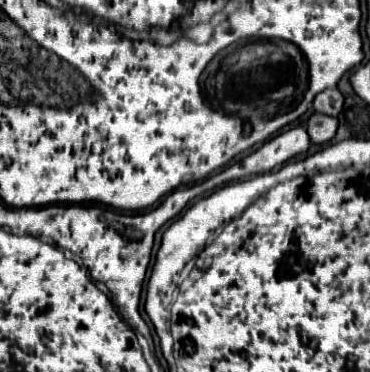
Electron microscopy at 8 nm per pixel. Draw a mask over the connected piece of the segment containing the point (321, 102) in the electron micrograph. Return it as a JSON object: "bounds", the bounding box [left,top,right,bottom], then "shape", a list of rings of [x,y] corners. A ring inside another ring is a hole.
{"bounds":[313,89,343,117],"shape":[[[327,89],[315,95],[313,99],[313,107],[317,113],[325,113],[331,117],[337,117],[343,109],[343,95],[339,93],[339,89]]]}

